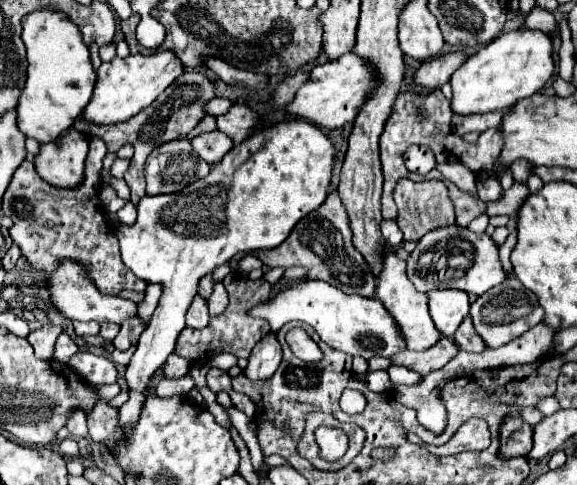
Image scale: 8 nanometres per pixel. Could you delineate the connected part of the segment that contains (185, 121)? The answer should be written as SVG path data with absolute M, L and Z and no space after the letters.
M184 72L178 80L174 80L174 86L166 88L166 94L162 94L162 98L156 98L156 102L154 102L154 106L150 106L150 110L142 110L142 114L138 114L138 118L130 118L126 122L118 122L118 124L110 124L110 126L96 126L96 124L90 124L90 122L84 122L82 118L78 118L74 122L74 128L86 136L102 138L110 152L116 152L126 142L130 142L136 148L134 156L132 156L132 166L128 168L124 180L126 180L128 188L132 190L132 204L138 206L140 198L146 196L144 162L146 162L148 154L154 150L154 146L160 146L160 144L170 142L170 140L186 138L186 134L204 116L204 104L214 96L216 96L214 84L208 80L206 74Z

